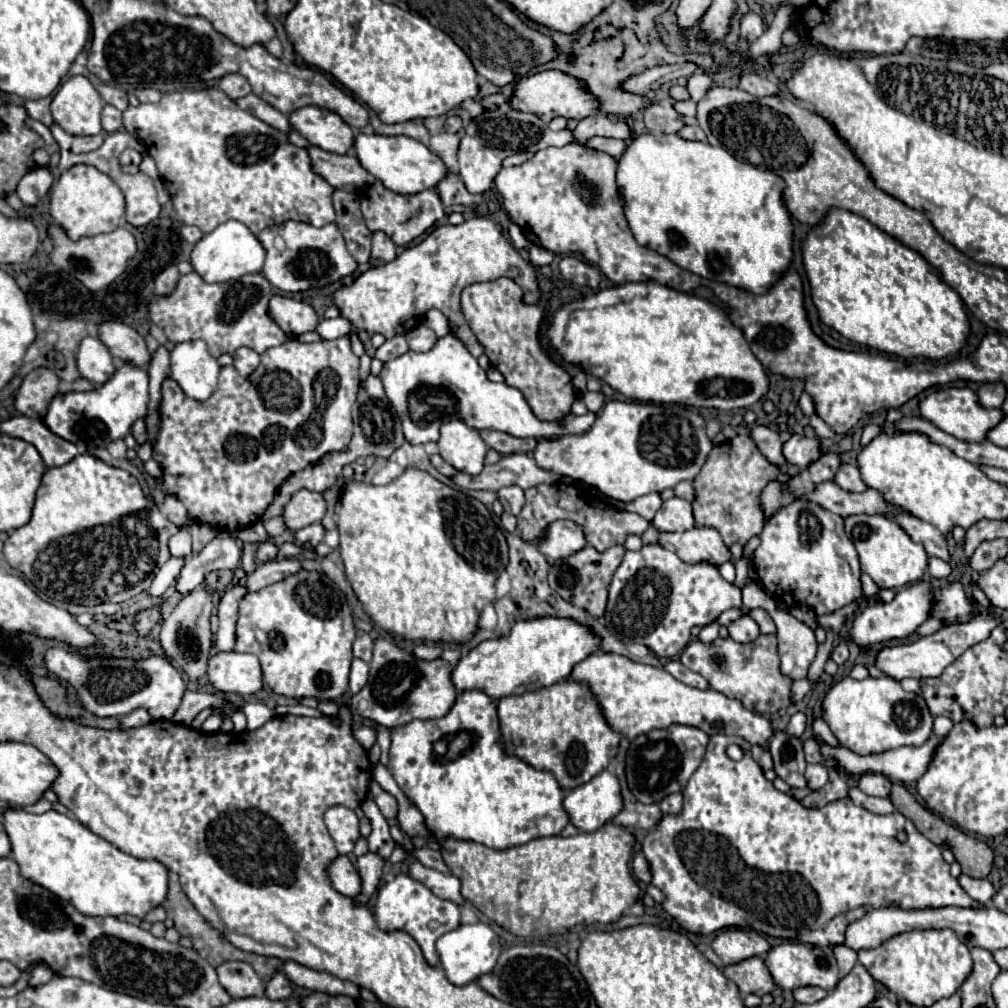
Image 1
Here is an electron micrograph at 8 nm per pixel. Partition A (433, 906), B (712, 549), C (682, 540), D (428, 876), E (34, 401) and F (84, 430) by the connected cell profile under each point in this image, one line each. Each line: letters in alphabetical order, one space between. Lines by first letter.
A
B C
D
E
F

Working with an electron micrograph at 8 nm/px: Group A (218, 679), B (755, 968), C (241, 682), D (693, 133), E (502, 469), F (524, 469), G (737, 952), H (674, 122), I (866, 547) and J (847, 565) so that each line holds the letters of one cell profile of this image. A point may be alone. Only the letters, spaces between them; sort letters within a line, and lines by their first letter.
A C
B
D
E F
G
H
I
J

